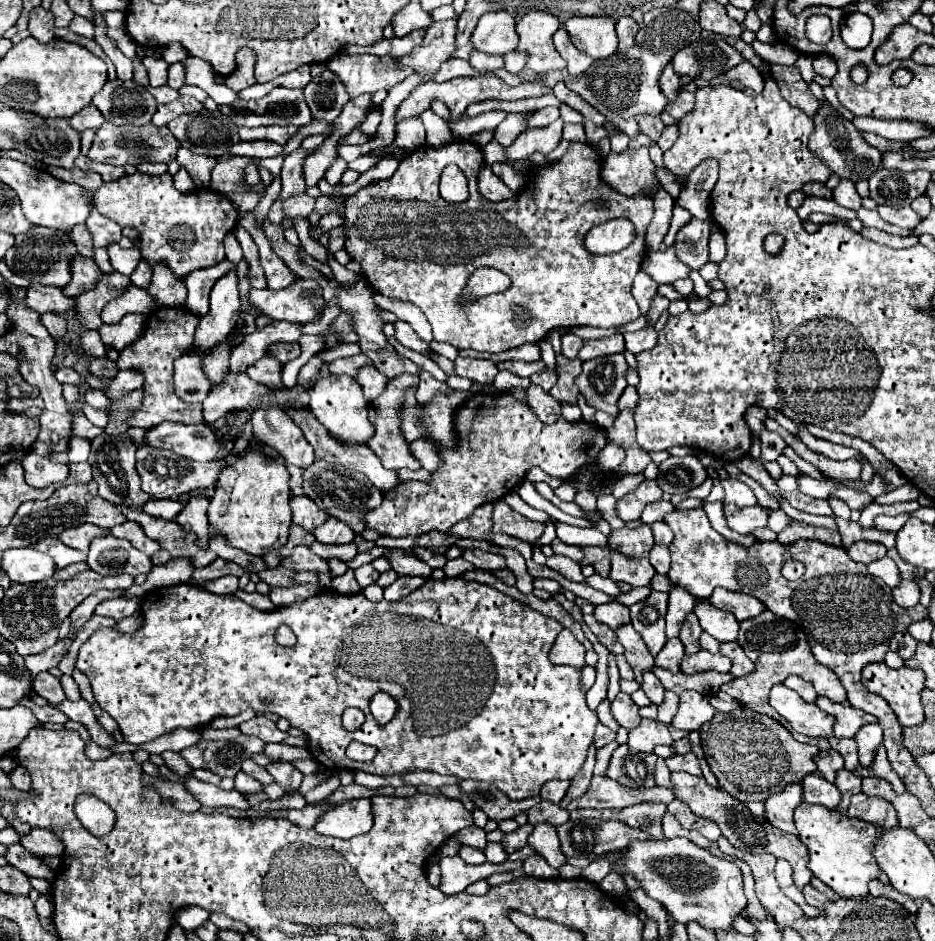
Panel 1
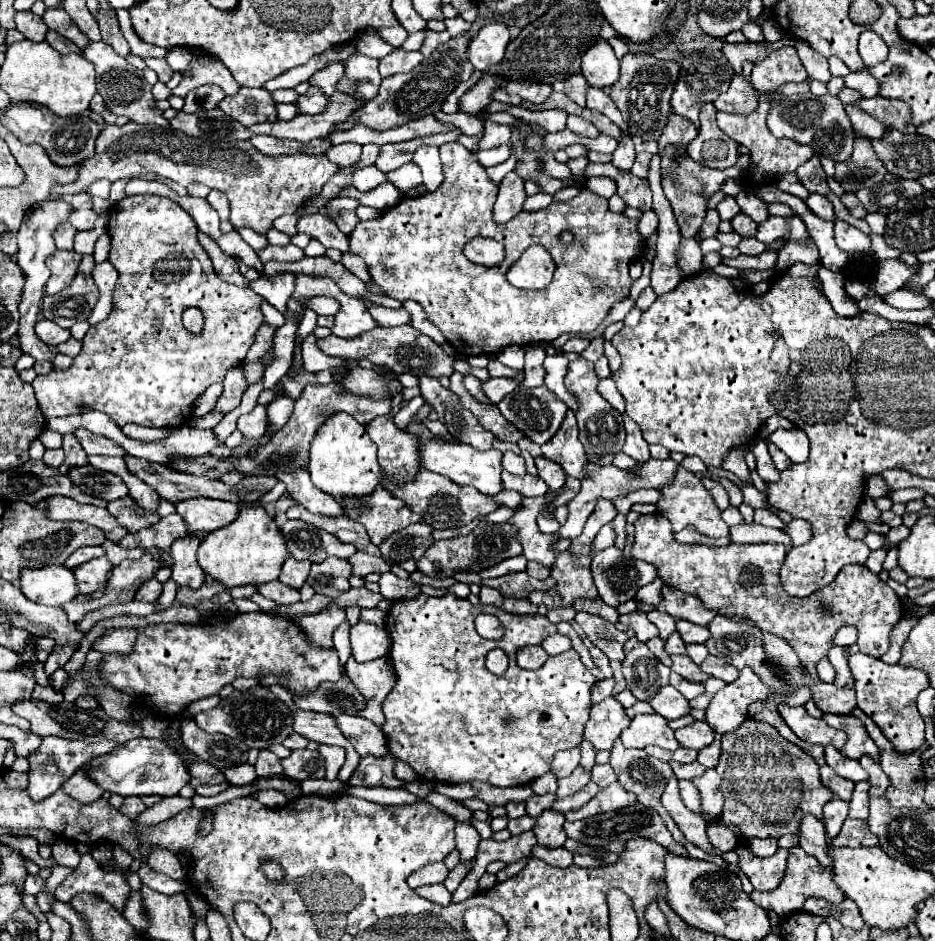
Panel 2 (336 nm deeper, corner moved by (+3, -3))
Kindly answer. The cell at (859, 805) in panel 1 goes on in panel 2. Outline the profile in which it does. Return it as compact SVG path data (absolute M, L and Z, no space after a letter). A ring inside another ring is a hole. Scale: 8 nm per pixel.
M847 818L839 836L831 840L831 846L835 846L835 848L843 848L843 846L857 848L857 846L877 846L877 842L879 840L875 838L875 834L869 832L867 822Z

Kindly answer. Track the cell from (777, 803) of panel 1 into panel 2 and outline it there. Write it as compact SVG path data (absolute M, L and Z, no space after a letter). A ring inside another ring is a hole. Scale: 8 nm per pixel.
M805 816L801 822L801 830L799 830L799 846L809 854L815 856L819 860L821 866L831 868L831 856L827 854L829 844L827 844L827 832L821 820L817 820L815 816Z

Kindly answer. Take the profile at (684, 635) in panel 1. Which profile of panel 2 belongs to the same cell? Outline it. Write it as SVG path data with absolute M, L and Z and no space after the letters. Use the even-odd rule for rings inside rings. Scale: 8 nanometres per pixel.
M673 632L667 642L665 642L665 650L671 655L687 655L686 644L681 640L681 636L677 632Z

